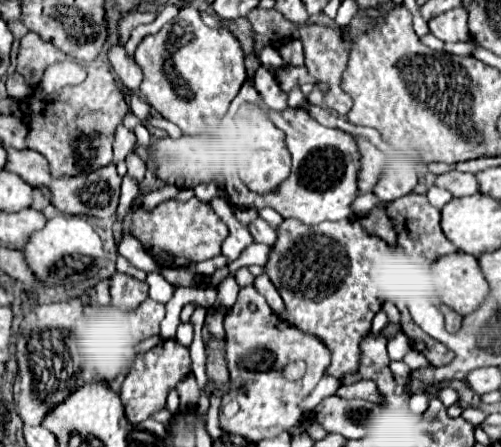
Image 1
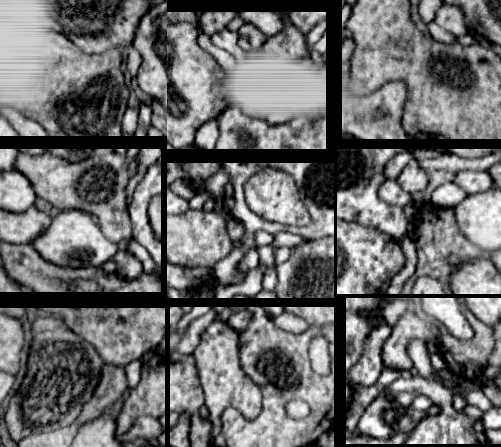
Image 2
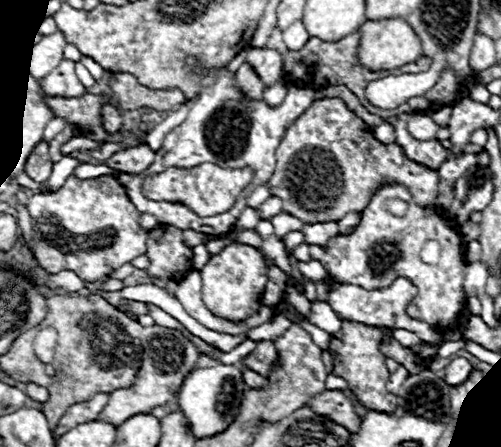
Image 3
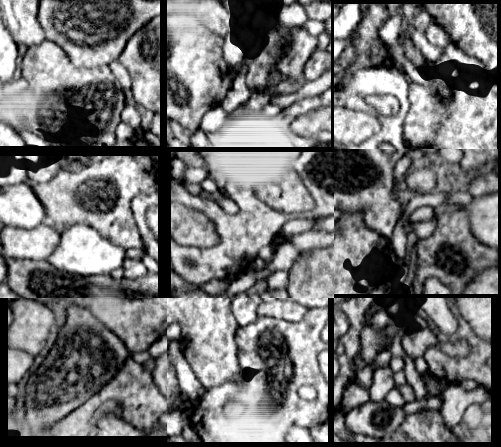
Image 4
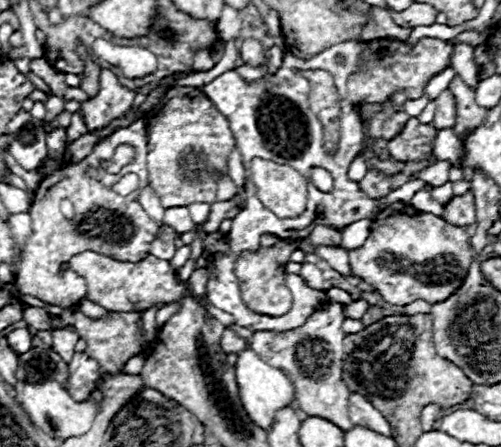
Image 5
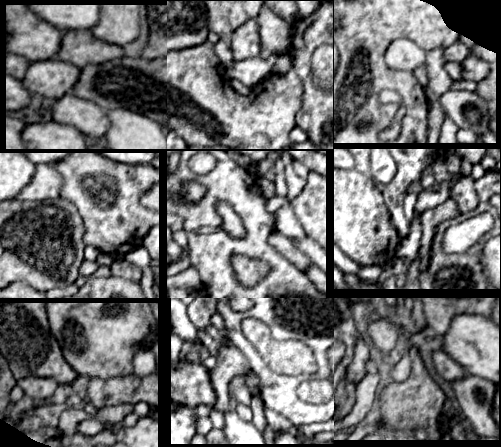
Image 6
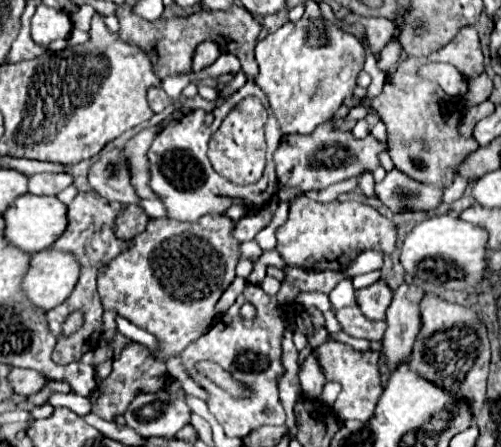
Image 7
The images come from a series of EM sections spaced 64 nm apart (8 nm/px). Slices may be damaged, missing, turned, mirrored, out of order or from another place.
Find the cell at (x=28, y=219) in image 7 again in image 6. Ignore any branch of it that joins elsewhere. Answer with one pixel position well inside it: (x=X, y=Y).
(x=482, y=347)

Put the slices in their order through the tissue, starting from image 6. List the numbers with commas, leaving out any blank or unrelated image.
6, 4, 5, 2, 3, 1, 7

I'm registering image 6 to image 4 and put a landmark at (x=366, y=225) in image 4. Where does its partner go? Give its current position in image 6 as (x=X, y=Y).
(x=354, y=267)

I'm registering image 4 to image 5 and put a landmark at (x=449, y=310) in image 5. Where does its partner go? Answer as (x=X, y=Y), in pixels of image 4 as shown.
(x=116, y=43)

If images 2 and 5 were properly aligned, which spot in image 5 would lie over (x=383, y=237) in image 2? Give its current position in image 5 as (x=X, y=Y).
(x=205, y=101)

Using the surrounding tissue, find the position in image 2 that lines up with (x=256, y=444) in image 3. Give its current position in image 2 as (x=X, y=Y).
(x=44, y=318)

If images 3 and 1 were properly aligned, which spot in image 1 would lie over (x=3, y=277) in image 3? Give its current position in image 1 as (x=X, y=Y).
(x=112, y=12)

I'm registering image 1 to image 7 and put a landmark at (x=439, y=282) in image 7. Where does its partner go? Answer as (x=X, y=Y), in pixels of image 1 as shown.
(x=61, y=282)

